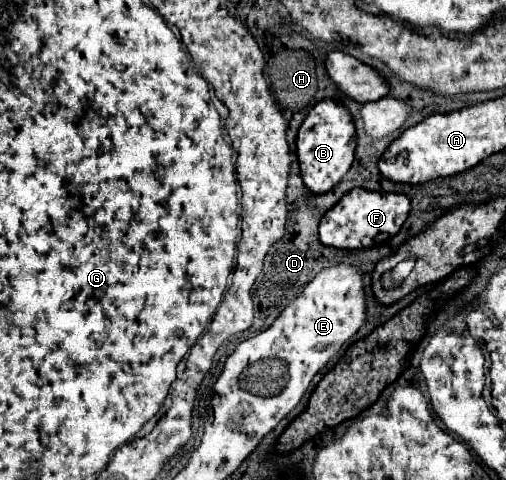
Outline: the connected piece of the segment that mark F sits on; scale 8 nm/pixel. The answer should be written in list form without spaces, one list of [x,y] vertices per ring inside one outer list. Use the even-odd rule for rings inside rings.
[[[353,189],[343,199],[327,211],[321,219],[319,235],[321,243],[327,247],[341,247],[341,249],[359,249],[371,247],[379,241],[387,241],[389,237],[397,235],[403,227],[411,209],[411,201],[403,193],[385,193],[385,191],[367,191],[367,189]]]

